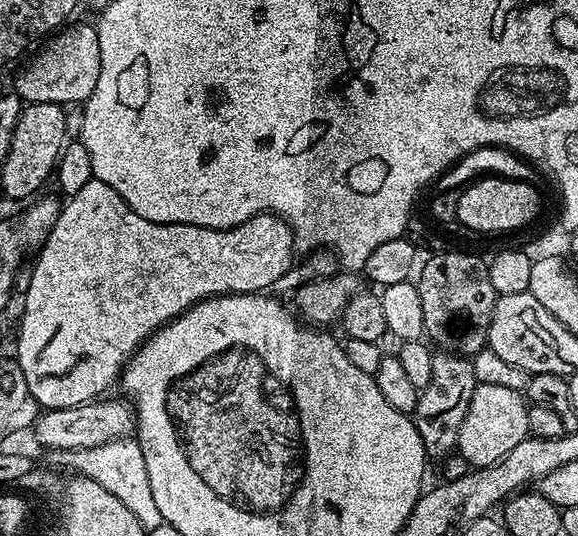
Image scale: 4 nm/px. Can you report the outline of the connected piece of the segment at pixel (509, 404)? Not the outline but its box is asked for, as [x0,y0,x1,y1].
[457,384,531,469]

